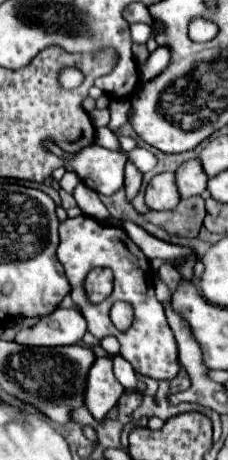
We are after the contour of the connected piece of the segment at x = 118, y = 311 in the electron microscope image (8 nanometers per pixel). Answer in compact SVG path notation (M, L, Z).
M128 303L114 305L112 311L110 311L110 317L112 317L112 323L114 323L120 331L128 331L130 325L132 325L132 319L134 319L134 309L132 309L132 305L128 305Z

